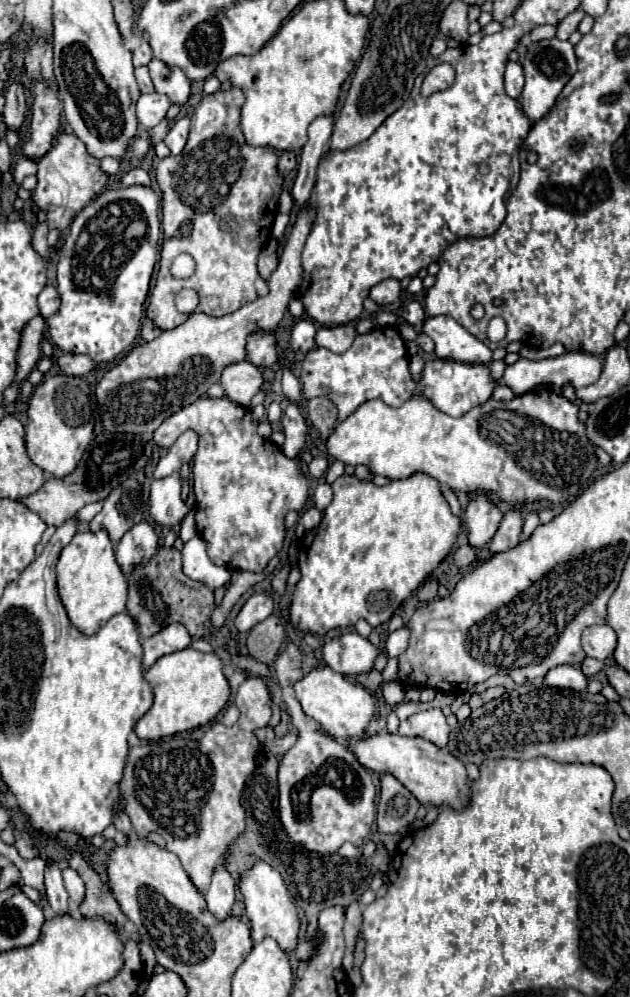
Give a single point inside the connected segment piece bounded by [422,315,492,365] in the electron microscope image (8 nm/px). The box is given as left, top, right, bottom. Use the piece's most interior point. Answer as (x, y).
(452, 342)

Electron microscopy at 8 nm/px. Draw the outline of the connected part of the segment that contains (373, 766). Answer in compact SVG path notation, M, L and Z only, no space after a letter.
M376 733L364 739L356 739L348 745L348 751L356 755L356 761L374 773L392 773L422 805L448 803L454 809L468 805L468 779L466 767L448 751L442 751L434 743L422 737L404 737L398 733Z

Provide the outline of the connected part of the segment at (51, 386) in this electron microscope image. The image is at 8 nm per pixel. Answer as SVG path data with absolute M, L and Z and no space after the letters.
M46 375L42 383L34 387L28 403L28 427L26 427L26 451L34 465L52 477L70 475L84 449L92 439L94 423L90 409L90 387L80 377L70 375Z

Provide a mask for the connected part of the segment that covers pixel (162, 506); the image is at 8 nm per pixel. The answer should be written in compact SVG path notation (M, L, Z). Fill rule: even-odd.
M168 475L164 479L154 479L150 489L150 515L158 525L176 527L190 511L180 499L182 479L180 475Z

